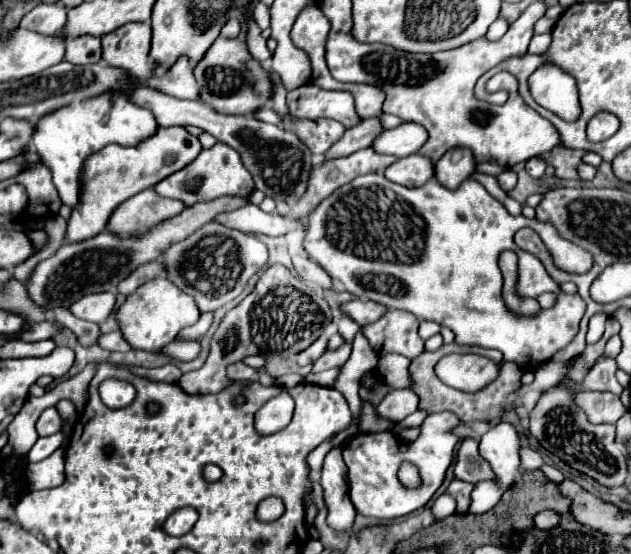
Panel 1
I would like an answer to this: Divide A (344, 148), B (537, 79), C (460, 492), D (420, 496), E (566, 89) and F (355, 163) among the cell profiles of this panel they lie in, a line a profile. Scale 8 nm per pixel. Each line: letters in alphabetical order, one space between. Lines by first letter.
A
B E
C
D
F

